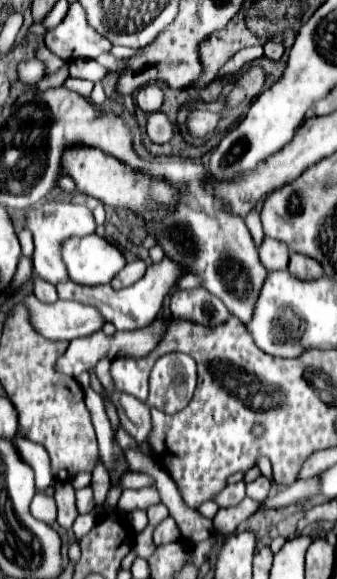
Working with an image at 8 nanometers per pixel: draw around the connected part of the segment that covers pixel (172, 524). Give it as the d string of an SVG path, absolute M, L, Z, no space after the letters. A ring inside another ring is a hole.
M166 517L156 529L154 529L154 543L160 545L160 543L170 543L170 541L176 541L180 539L180 529L176 525L176 521L172 517Z

